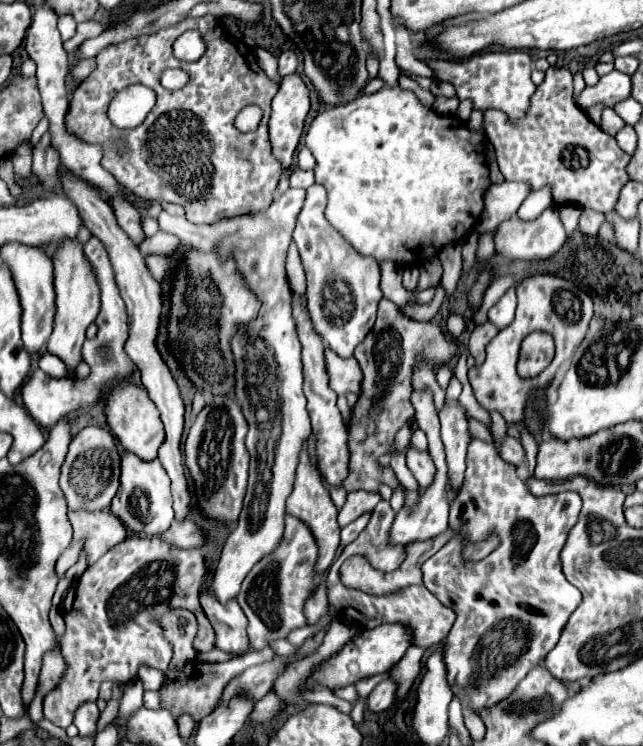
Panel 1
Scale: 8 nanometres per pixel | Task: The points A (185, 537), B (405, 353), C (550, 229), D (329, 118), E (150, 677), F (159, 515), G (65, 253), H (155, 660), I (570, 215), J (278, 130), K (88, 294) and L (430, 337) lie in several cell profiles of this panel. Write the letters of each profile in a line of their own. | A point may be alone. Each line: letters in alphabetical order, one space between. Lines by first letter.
A
B L
C
D
E
F
G K
H
I
J

